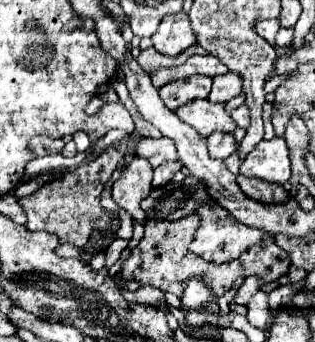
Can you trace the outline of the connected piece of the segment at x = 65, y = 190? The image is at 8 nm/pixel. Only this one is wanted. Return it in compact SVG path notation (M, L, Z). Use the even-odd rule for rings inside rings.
M120 141L116 145L106 147L98 159L86 161L80 167L66 171L62 177L56 177L48 183L44 183L36 193L22 197L20 205L26 211L30 231L46 231L58 235L60 243L72 243L76 247L84 247L88 243L88 237L92 229L106 229L114 215L110 211L104 211L100 207L100 193L104 185L108 183L110 175L116 171L118 163L128 155L126 141Z

